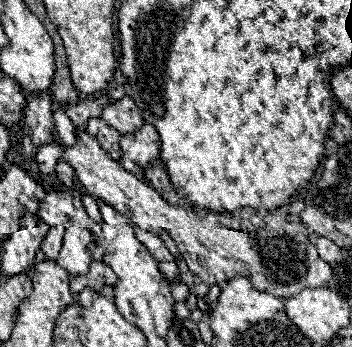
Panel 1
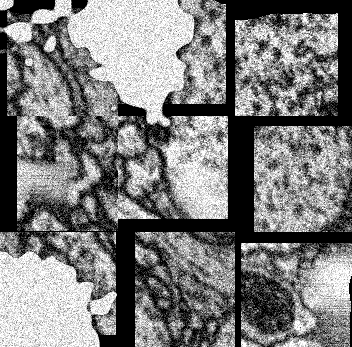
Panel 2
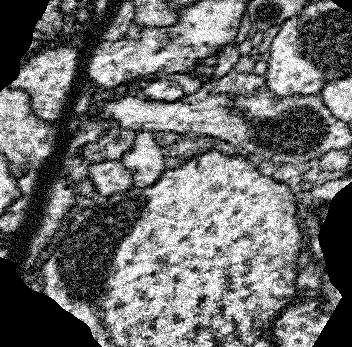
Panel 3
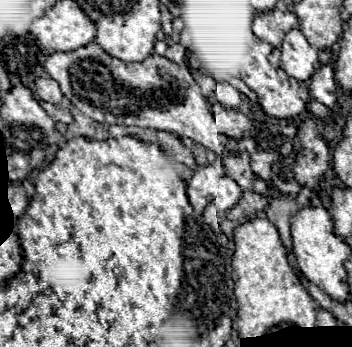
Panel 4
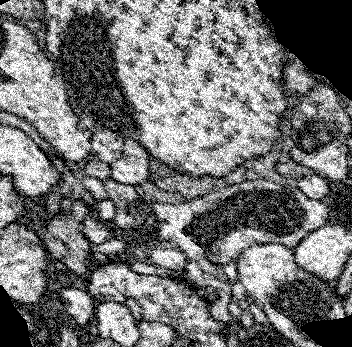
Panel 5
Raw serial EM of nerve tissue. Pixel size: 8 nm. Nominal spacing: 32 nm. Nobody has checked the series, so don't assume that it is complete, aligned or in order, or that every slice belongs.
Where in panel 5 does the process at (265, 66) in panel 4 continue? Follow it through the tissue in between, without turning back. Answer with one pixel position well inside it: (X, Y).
(168, 300)

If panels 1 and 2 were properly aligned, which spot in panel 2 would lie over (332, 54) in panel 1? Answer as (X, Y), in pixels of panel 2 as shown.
(327, 95)

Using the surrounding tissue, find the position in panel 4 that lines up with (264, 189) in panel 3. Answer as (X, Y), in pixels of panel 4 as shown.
(94, 150)

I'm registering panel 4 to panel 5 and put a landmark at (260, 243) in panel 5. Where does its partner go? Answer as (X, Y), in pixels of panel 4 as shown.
(121, 61)

